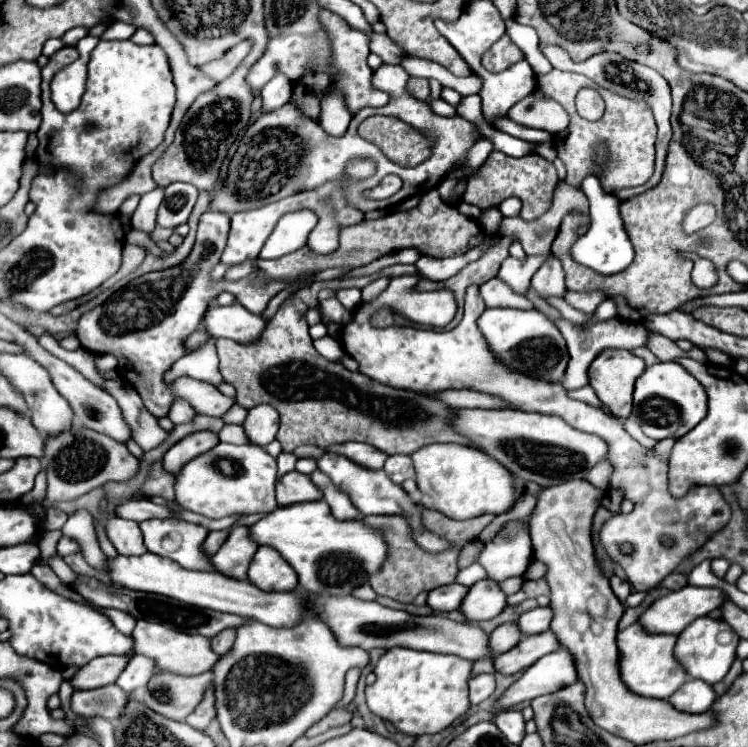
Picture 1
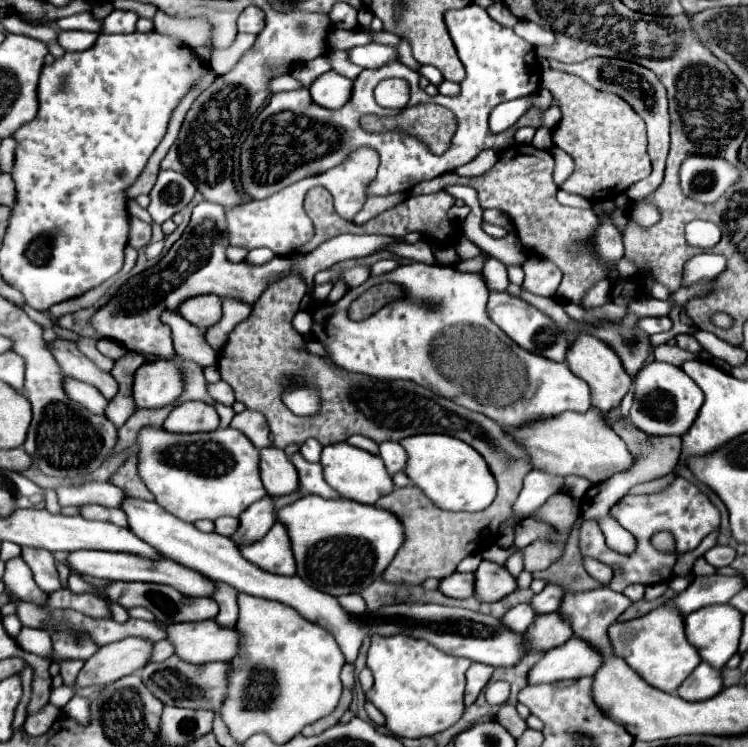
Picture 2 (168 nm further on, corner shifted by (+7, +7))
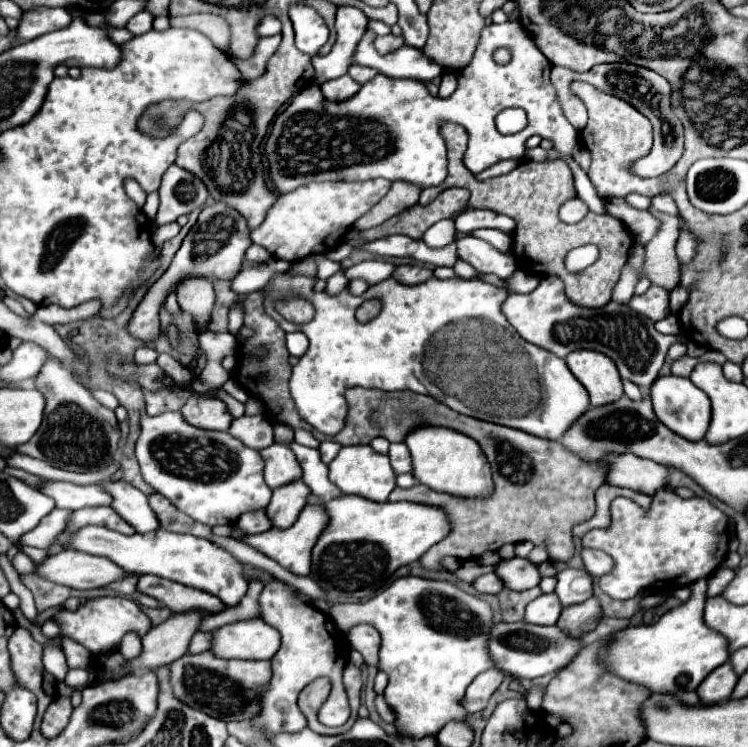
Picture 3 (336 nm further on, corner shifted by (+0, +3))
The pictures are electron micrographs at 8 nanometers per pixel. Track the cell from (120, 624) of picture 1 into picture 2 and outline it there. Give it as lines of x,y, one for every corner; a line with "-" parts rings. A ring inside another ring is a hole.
24,546
22,548
22,558
24,562
32,568
32,574
34,574
34,580
38,584
38,588
46,594
62,588
60,586
60,580
58,580
58,572
54,570
56,562
54,562
54,556
46,550
40,550
40,548
28,548

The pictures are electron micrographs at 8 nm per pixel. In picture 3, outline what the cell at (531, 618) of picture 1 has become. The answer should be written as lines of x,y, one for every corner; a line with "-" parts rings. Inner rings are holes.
571,568
559,572
555,596
559,598
563,608
589,600
593,596
591,574
587,574
583,570
571,570

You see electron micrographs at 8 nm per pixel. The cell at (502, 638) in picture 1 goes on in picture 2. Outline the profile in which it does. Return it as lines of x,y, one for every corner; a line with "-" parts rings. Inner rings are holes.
524,602
504,614
504,624
508,624
508,628
512,628
514,632
524,632
534,622
536,616
538,614
534,612
534,608
528,602

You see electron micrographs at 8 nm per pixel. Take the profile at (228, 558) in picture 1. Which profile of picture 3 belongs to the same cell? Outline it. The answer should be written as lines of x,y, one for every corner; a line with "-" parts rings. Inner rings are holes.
303,480
273,490
273,498
265,510
273,528
279,530
289,528
303,510
307,496
309,496
309,488
303,484

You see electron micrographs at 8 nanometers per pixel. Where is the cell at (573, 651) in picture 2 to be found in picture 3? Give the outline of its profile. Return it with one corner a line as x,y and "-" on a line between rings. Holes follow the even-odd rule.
697,580
691,584
691,598
665,612
657,622
647,626
627,626
615,632
599,652
599,662
603,664
605,672
635,684
643,684
645,688
651,688
651,692
679,694
693,692
709,672
727,662
727,640
721,634
709,630
703,622
707,598
705,582
707,580

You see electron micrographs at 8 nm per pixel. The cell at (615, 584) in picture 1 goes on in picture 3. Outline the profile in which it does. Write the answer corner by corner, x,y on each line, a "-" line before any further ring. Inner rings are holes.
583,548
581,550
581,558
583,558
583,564
585,564
585,570
595,576
595,578
601,578
605,576
609,570
613,570
615,562
609,554
601,552
601,550
589,550
589,548

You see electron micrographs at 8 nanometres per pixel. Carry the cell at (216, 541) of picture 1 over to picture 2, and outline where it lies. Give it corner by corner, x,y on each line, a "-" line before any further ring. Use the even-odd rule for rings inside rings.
220,518
214,522
216,524
216,532
222,536
232,536
238,530
240,520
238,518

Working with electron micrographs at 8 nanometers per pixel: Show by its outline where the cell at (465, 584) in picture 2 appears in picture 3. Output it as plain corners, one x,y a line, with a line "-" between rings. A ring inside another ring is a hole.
483,574
477,580
473,580
473,588
481,594
497,594
503,588
503,584
501,580
497,580
495,574

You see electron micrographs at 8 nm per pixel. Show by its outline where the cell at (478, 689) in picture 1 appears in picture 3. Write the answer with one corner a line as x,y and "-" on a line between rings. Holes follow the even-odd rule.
491,668
491,670
479,674
479,676
471,682
471,686
467,688
467,694
465,694
465,698
463,698
465,710
467,710
469,714
481,712
481,710
487,706
491,694
499,688
501,682
503,682
503,672
497,670
497,668

